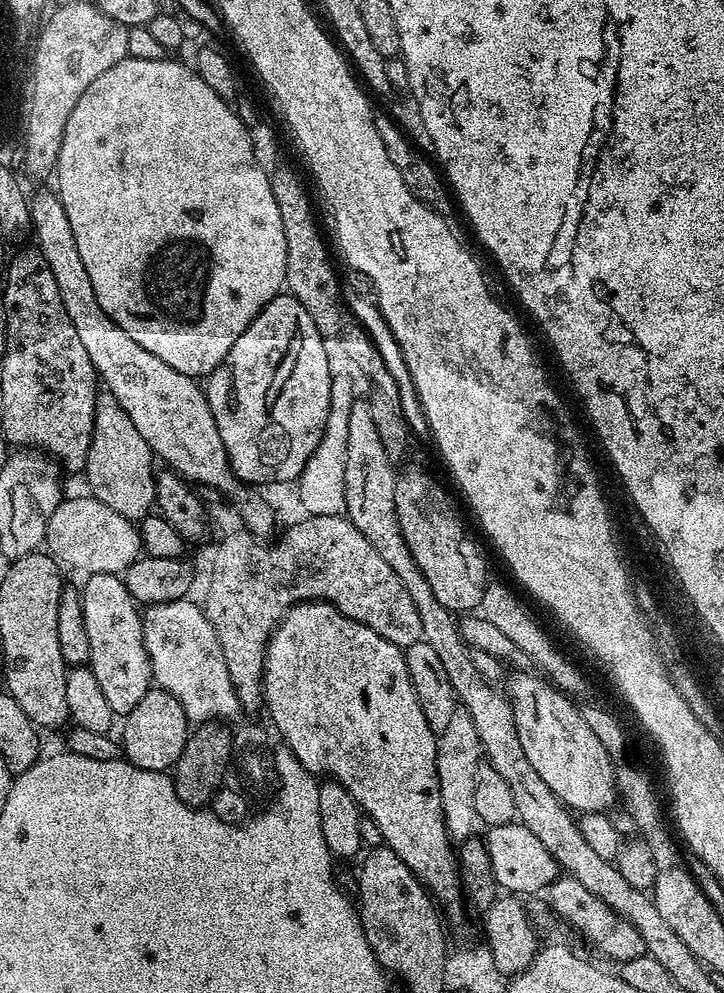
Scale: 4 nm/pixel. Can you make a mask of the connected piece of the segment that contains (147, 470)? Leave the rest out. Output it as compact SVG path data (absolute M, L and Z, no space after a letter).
M101 391L96 397L90 454L84 463L84 472L88 476L87 491L115 513L139 522L153 511L156 503L156 472L152 468L152 460L152 448L146 438L138 434L134 422L130 422L130 414L118 406L111 392Z

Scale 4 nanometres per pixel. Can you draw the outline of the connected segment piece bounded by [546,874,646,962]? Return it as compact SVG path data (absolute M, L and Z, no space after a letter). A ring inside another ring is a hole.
M557 875L556 880L546 889L547 896L549 906L570 927L577 928L602 955L609 956L610 959L616 960L615 962L633 960L645 955L642 936L635 926L611 909L602 898L595 897L586 890L585 886L582 886L581 882L578 882L572 875Z

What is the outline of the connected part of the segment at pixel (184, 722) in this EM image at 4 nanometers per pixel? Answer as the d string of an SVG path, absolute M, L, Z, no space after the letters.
M155 686L149 688L146 698L142 698L142 702L138 702L138 706L134 706L134 710L130 710L130 714L123 717L122 724L124 724L123 759L129 760L142 770L168 772L175 769L188 741L190 721L186 718L186 710L182 710L182 702L178 702L174 694Z

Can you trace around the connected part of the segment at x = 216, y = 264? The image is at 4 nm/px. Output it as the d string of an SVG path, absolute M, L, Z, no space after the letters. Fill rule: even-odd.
M125 58L110 66L110 70L98 74L98 78L86 86L86 94L74 102L74 110L70 110L70 118L66 118L62 146L58 150L54 169L54 188L62 202L62 210L66 210L66 222L70 222L70 230L74 230L74 246L78 246L78 255L82 258L82 266L86 266L86 274L90 274L94 298L98 298L98 306L102 306L108 317L122 326L122 330L126 330L138 346L150 350L154 358L162 358L166 366L174 366L178 374L193 378L211 376L226 354L230 354L230 346L242 338L250 322L254 322L256 315L275 296L281 295L285 287L286 234L282 230L282 214L278 211L278 202L274 202L269 173L266 168L264 172L255 151L250 128L239 120L235 107L214 94L214 90L210 90L210 86L206 86L206 82L202 82L200 75L189 65L187 68L171 58Z

